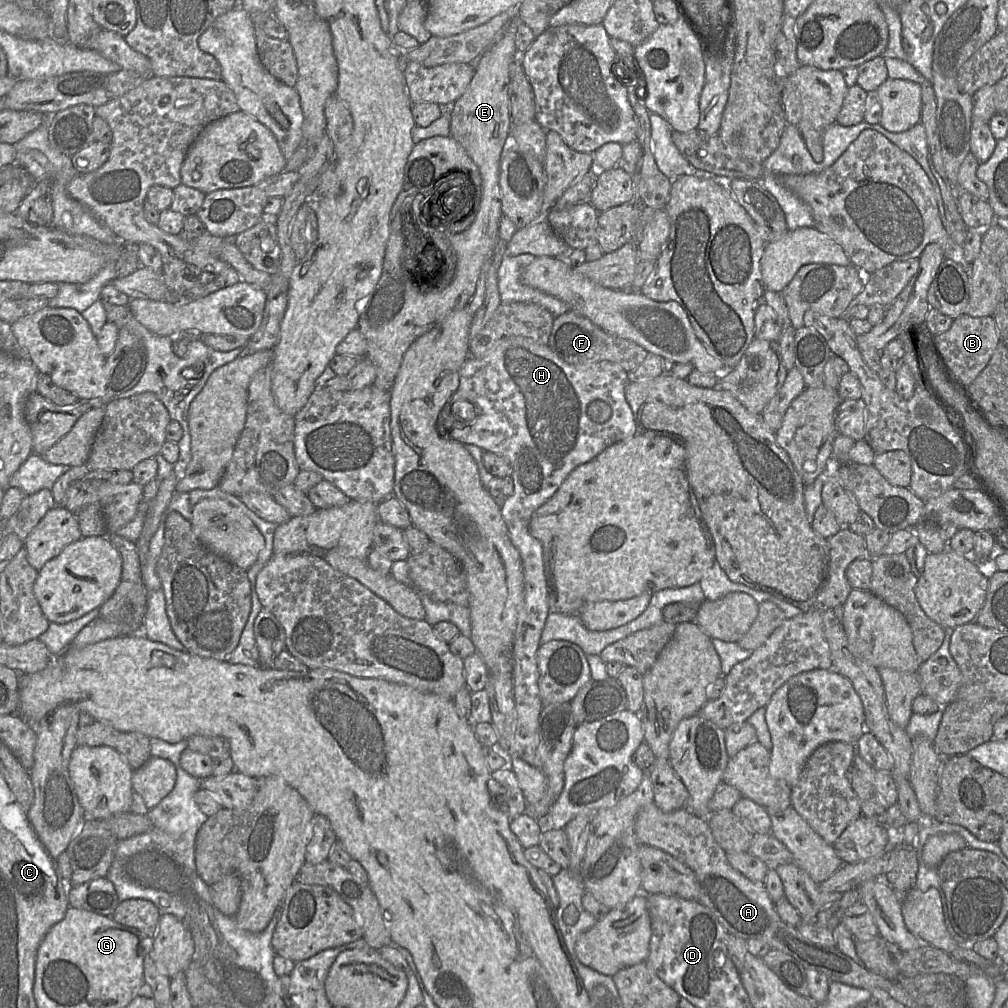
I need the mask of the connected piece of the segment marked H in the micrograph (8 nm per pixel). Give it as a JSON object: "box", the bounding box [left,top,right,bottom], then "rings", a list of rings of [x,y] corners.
{"box":[437,336,638,807],"rings":[[[512,336],[499,341],[482,358],[470,356],[459,372],[459,386],[437,416],[437,432],[444,438],[462,444],[472,444],[507,458],[512,467],[514,492],[501,508],[509,538],[518,549],[524,574],[524,599],[519,612],[516,638],[513,646],[514,731],[509,750],[504,753],[508,766],[514,772],[528,807],[545,794],[547,777],[536,753],[538,718],[542,701],[538,687],[536,653],[540,636],[549,614],[549,593],[545,575],[544,554],[541,542],[530,534],[532,514],[548,501],[560,488],[568,475],[609,446],[629,439],[638,433],[638,426],[628,401],[625,388],[631,374],[618,364],[601,361],[575,366],[559,358],[548,345],[528,338]]]}

